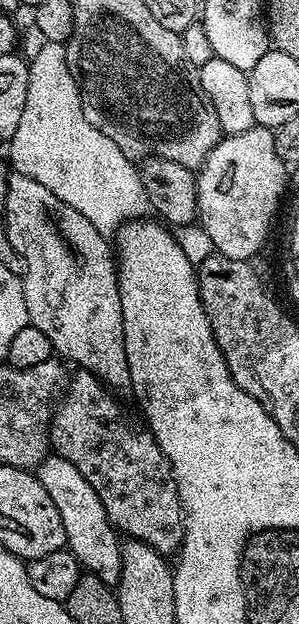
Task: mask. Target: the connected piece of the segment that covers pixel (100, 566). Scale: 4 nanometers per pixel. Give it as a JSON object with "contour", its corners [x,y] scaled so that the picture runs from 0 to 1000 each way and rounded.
{"contour":[[[184,726],[151,729],[127,750],[127,766],[140,784],[167,790],[167,803],[181,803],[181,811],[194,814],[194,822],[207,829],[224,881],[237,883],[291,920],[328,925],[365,938],[398,936],[408,918],[408,864],[361,832],[328,790],[301,784],[301,771],[288,771],[288,764],[274,764],[274,758],[261,758],[261,752],[247,752],[247,745],[221,739],[221,732]]]}

